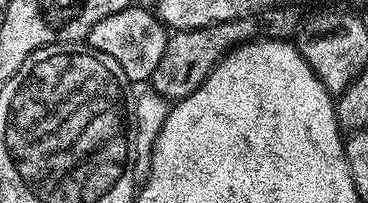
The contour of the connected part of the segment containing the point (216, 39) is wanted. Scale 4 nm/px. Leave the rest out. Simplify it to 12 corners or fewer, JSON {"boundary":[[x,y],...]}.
{"boundary":[[254,17],[166,39],[151,77],[169,102],[190,96],[225,53],[258,35]]}

